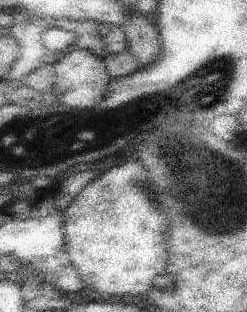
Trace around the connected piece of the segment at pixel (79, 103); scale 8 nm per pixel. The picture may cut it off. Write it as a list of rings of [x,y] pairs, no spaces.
[[[75,47],[71,53],[67,53],[54,65],[55,83],[52,92],[57,96],[58,103],[69,105],[77,109],[93,109],[101,103],[101,99],[107,95],[111,76],[105,67],[103,58],[91,53],[91,51]]]

